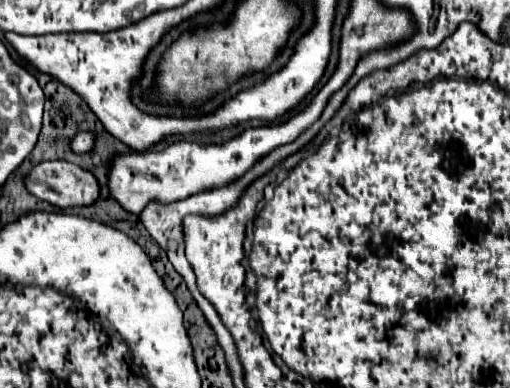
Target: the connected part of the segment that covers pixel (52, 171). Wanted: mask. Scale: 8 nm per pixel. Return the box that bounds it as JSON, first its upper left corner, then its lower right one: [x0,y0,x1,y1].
[25,162,101,208]

